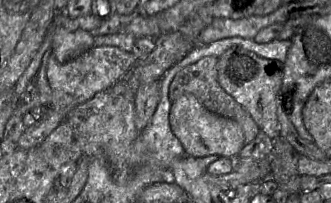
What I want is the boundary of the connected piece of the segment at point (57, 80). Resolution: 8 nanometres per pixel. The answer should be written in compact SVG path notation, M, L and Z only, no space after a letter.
M95 46L64 62L58 62L52 55L49 58L46 75L51 88L52 98L45 108L46 113L34 125L27 127L19 140L17 148L30 150L38 147L63 122L68 113L76 106L91 99L98 92L112 87L137 62L131 52L126 52L115 46Z

